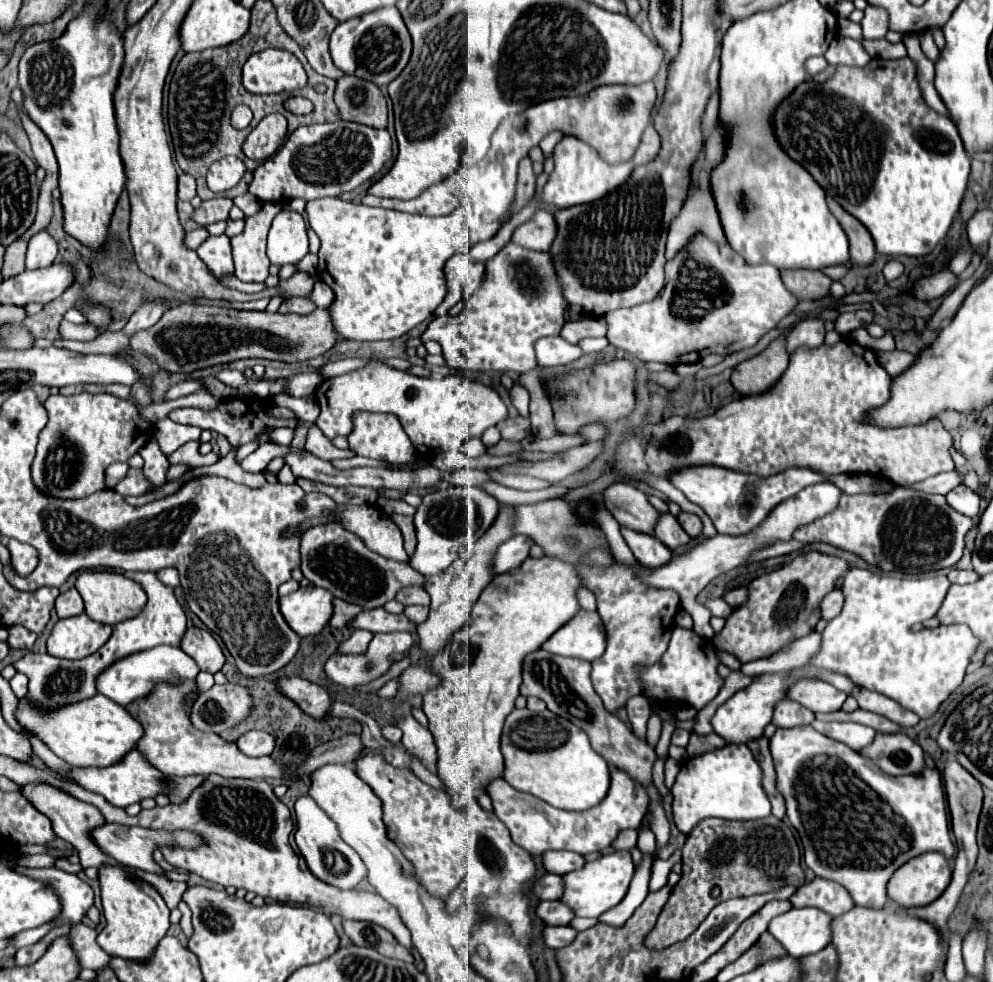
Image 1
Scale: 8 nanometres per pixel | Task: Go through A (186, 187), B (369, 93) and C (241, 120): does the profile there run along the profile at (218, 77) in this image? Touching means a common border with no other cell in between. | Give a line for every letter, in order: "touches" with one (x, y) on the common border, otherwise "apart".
A: touches (195, 180)
B: touches (334, 100)
C: touches (234, 109)

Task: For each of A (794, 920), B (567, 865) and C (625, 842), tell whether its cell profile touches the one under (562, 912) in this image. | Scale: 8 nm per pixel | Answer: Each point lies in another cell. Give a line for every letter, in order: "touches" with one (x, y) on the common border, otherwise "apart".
A: apart
B: apart
C: apart

